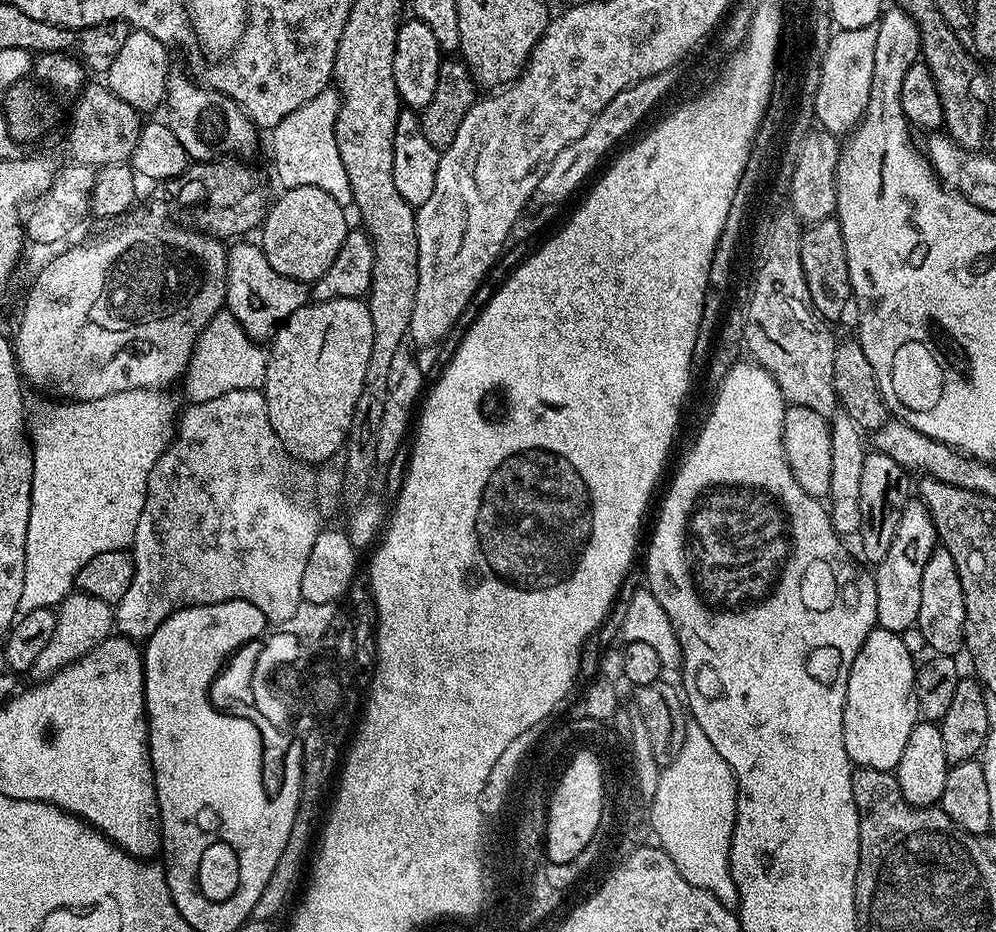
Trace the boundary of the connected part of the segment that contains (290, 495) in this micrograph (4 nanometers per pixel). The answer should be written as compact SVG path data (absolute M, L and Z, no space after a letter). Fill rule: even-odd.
M251 388L250 390L230 390L226 394L218 394L218 398L210 398L201 404L189 403L188 409L181 411L176 425L176 434L167 450L154 462L154 470L150 470L148 479L148 493L146 494L146 506L142 506L142 518L138 518L138 526L134 530L134 538L130 545L132 561L134 562L134 578L131 579L131 586L117 605L115 605L115 629L124 637L131 640L148 639L154 630L163 622L166 617L176 612L177 608L187 608L194 604L217 604L227 600L245 600L254 606L258 606L260 615L265 621L276 623L276 626L283 626L292 615L294 610L302 603L302 573L306 570L306 558L310 558L310 550L314 546L314 538L322 531L322 517L316 509L314 498L314 482L316 481L315 471L302 460L296 460L288 451L286 446L274 434L274 426L270 426L270 414L266 410L266 402L261 389ZM214 488L226 488L224 494L230 492L230 528L218 528L220 518L210 516L208 508L208 496L212 492L220 492Z

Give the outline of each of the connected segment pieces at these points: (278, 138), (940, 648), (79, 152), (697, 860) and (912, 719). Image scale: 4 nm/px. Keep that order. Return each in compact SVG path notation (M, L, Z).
M329 86L321 94L294 110L271 131L272 152L276 176L285 188L300 185L316 186L326 190L338 203L349 205L352 201L349 178L342 163L336 140L336 122L340 109L340 93Z
M937 546L930 554L930 562L926 562L926 570L922 570L922 599L918 605L915 626L922 632L927 647L935 655L959 657L965 651L965 622L966 598L962 594L958 566L954 566L954 558L950 558L950 550Z
M105 83L90 84L81 89L68 118L68 150L75 163L101 168L106 165L127 163L138 142L143 124L141 113L122 101Z
M689 723L686 738L676 757L669 764L663 765L658 778L658 790L650 797L652 804L652 832L655 843L667 850L678 864L678 872L690 886L706 890L722 902L722 906L733 910L739 909L738 886L734 884L730 870L730 842L734 834L736 821L736 775L730 770L726 758L714 750L714 742L702 736L702 726Z
M882 627L869 631L868 637L860 642L860 649L854 658L854 666L850 666L848 689L844 703L844 737L846 738L846 754L853 765L862 768L873 768L883 772L892 772L902 758L902 749L910 738L910 728L918 722L920 711L916 701L916 670L914 656L903 645L901 633L891 632Z

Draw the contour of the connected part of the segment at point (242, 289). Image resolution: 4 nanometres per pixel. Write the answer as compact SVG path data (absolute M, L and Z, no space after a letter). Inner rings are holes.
M236 242L233 248L227 249L228 261L226 262L226 294L224 302L227 311L232 313L232 317L242 326L242 330L246 330L246 334L254 341L264 342L271 337L272 333L280 327L281 322L286 318L290 318L290 314L294 314L294 310L304 307L310 300L310 288L303 280L295 280L294 278L286 278L282 274L278 274L278 270L274 270L274 266L270 266L270 262L266 262L264 251L260 249L259 243L244 244L248 242Z

